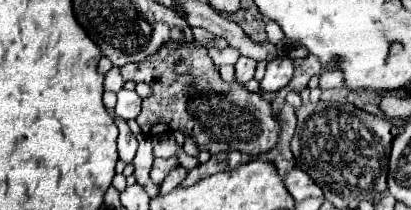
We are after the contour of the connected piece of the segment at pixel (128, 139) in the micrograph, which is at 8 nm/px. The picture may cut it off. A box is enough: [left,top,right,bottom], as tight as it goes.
[114,116,138,164]

